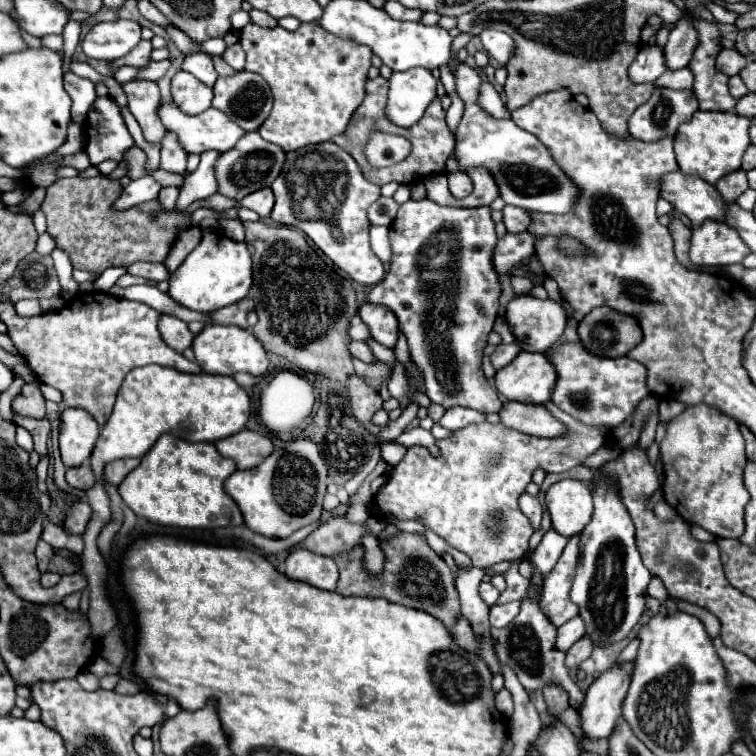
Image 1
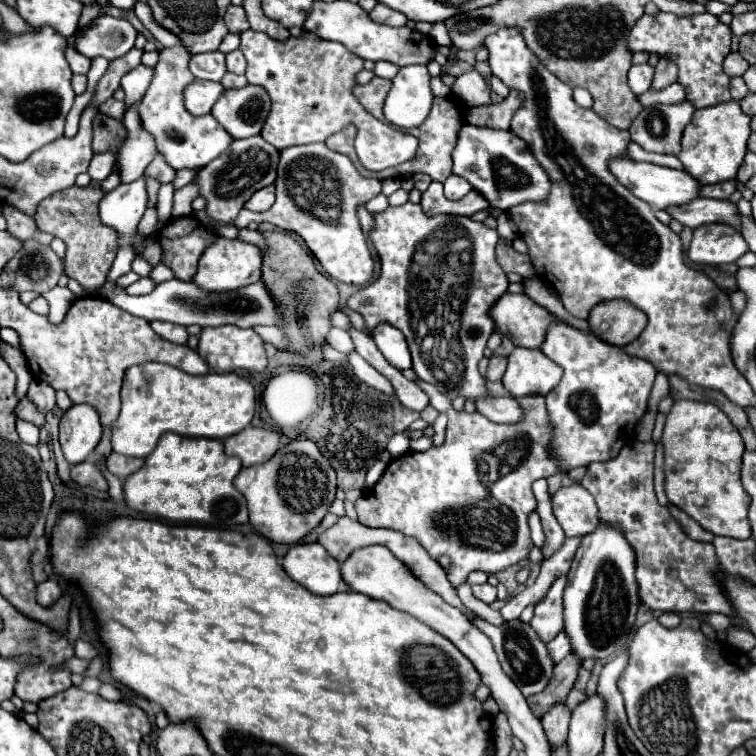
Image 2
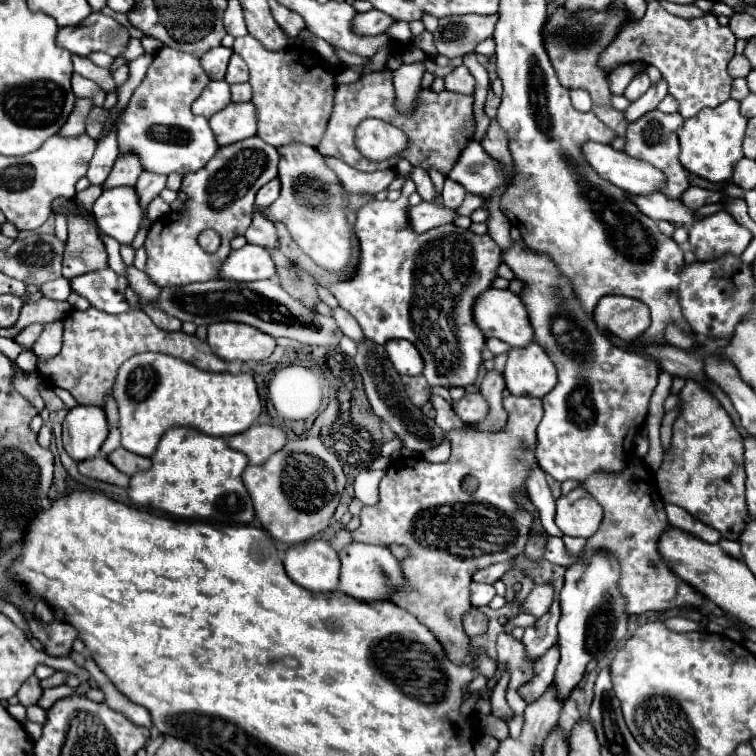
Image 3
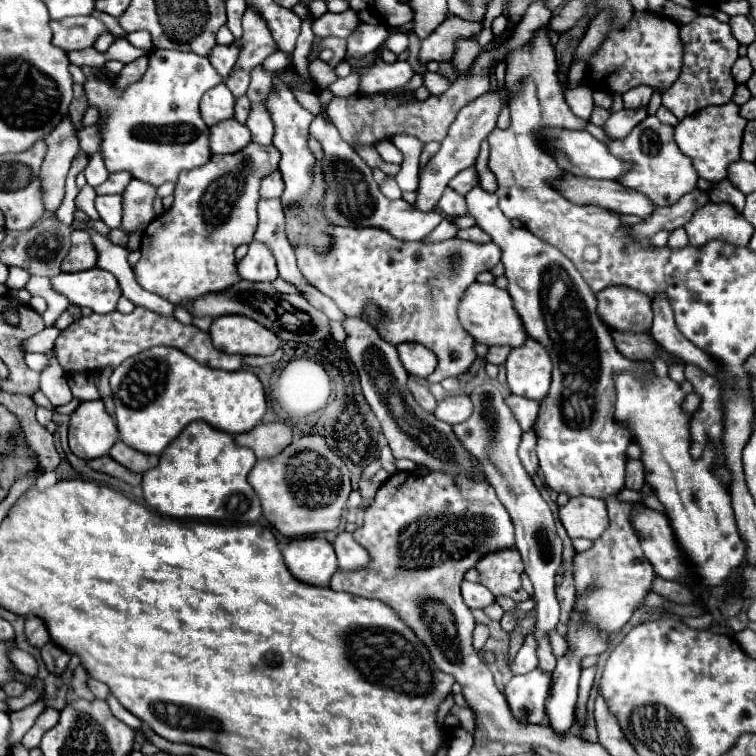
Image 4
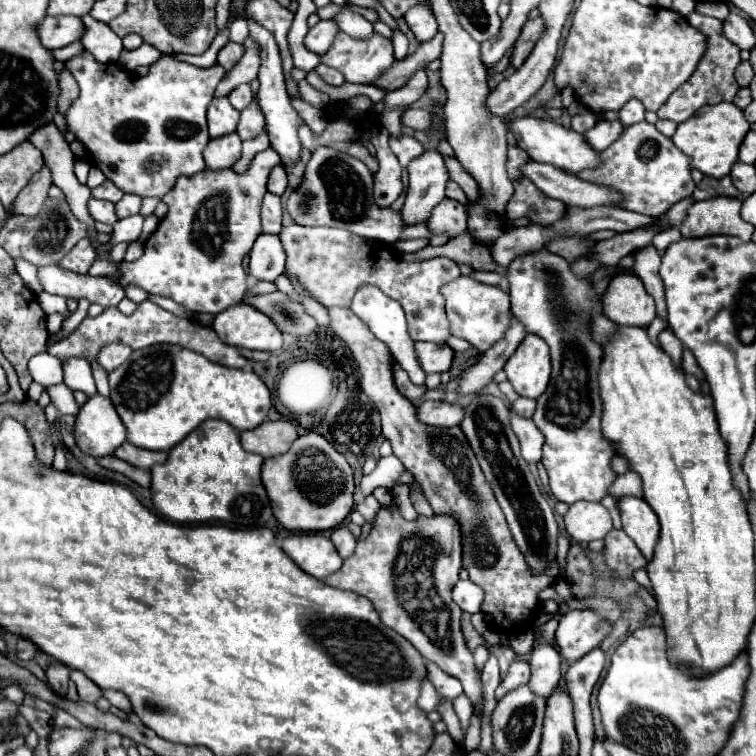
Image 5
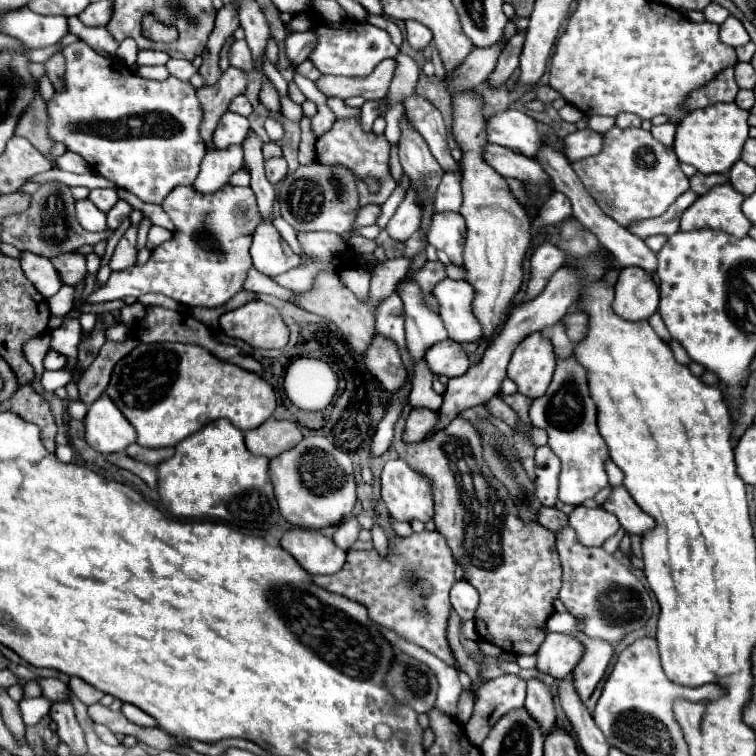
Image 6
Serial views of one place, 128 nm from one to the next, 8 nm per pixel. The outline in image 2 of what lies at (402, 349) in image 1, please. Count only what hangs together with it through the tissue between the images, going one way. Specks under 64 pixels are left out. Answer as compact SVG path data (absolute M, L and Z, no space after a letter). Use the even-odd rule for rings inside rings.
M417 379L416 383L429 396L430 405L448 414L450 420L446 428L446 440L444 444L425 452L406 452L400 458L394 458L388 464L384 476L370 490L366 500L356 500L358 520L372 528L394 528L404 532L406 536L418 538L418 542L432 558L448 554L452 558L452 566L448 568L448 580L452 582L452 586L466 582L466 576L474 570L494 574L506 570L512 564L518 564L520 560L526 560L530 548L534 546L528 528L528 514L536 508L532 482L560 474L560 468L556 468L556 464L548 460L548 440L552 440L552 424L548 424L544 396L526 396L518 400L524 410L522 422L496 424L480 414L454 412L450 400L442 396L436 386L421 379Z

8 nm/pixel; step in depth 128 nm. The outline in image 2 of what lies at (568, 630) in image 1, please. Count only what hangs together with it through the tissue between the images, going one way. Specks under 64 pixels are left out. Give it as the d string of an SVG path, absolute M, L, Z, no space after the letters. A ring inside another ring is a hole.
M562 630L554 640L548 642L548 650L550 650L550 656L554 662L562 660L564 656L568 656L572 652L572 644L568 640L568 634Z

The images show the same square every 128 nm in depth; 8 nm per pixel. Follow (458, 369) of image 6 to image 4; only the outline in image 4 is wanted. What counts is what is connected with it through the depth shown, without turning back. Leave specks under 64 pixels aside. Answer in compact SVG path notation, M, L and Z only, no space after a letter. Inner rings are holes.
M404 342L404 344L398 344L396 350L400 356L400 362L404 364L404 368L410 376L426 378L428 374L434 372L436 356L432 352L428 352L428 348L424 348L422 344Z

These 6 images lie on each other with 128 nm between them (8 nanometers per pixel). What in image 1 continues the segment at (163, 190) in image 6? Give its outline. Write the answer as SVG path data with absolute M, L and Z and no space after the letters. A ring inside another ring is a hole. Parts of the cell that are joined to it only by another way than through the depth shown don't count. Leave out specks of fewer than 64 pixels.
M166 104L166 106L158 108L158 116L160 116L162 124L166 126L166 130L172 130L178 134L178 140L186 152L196 152L196 154L202 154L204 150L228 152L236 146L240 136L246 134L238 124L232 124L232 120L228 120L228 116L224 116L224 112L220 112L220 110L206 110L202 114L190 116L190 114L180 112L174 104Z

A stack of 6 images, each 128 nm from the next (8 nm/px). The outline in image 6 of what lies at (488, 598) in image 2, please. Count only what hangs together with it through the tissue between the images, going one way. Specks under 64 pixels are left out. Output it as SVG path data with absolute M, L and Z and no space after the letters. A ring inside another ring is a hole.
M460 580L450 590L450 604L462 620L472 620L478 608L478 592L466 580Z

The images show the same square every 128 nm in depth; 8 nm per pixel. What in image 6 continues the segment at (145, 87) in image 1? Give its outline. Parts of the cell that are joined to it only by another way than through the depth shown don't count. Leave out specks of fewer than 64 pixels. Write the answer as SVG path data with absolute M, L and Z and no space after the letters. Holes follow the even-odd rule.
M98 188L98 190L90 190L88 196L100 210L108 212L116 202L118 202L118 192L116 188Z

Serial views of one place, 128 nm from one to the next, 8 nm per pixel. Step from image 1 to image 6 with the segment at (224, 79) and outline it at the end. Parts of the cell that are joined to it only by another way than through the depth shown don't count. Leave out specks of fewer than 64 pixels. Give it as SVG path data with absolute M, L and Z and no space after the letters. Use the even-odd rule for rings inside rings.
M232 144L232 148L206 148L206 156L200 166L200 174L194 182L198 192L210 194L224 186L232 172L244 166L244 152L240 144Z

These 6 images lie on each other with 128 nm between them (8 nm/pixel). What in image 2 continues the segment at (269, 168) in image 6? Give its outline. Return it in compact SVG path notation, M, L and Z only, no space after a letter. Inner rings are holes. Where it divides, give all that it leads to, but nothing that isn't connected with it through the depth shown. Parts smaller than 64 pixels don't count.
M274 184L258 190L250 200L244 202L244 208L250 212L266 212L274 204Z

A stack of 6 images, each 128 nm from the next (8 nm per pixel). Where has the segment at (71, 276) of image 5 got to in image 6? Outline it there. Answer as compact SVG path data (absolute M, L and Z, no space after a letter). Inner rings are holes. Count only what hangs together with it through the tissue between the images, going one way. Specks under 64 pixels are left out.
M22 252L20 264L22 264L26 278L36 286L36 290L40 290L42 296L50 298L60 290L60 286L62 286L60 274L54 270L54 266L48 258L42 258L42 256L36 256L30 252Z

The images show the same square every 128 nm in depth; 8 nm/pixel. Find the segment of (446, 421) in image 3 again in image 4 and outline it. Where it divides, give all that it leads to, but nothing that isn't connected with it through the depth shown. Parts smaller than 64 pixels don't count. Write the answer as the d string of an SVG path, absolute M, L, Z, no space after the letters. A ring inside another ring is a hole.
M494 384L476 386L472 392L472 402L474 402L472 416L466 422L456 424L452 428L458 436L458 440L464 444L464 448L468 448L468 452L472 452L476 458L480 458L484 462L486 476L514 522L516 548L522 554L524 570L534 584L534 596L536 596L536 628L532 634L538 640L538 656L540 656L538 668L542 668L544 672L552 672L556 666L556 658L550 652L550 642L548 642L546 634L548 634L548 630L556 628L558 616L560 616L558 600L554 594L554 584L556 584L554 578L556 578L556 570L560 566L562 540L556 534L554 516L552 516L548 504L544 502L544 498L540 496L532 478L526 474L526 470L520 464L518 444L522 438L522 430L520 430L514 414L510 412L510 408L506 406L500 390Z

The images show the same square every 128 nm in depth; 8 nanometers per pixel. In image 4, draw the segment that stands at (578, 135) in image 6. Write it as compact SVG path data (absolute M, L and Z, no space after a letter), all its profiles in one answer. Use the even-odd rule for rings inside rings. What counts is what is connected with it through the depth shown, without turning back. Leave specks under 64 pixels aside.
M648 106L644 108L622 108L618 112L612 112L608 118L608 124L604 126L606 134L612 138L624 138L636 124L640 124L648 116Z

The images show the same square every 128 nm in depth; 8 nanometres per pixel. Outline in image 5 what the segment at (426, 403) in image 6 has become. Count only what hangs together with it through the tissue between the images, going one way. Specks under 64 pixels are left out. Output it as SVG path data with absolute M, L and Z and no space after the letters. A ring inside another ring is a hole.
M362 286L358 292L356 292L356 296L354 296L354 300L352 300L352 312L390 348L390 352L392 352L392 356L394 356L394 360L408 372L408 376L410 376L410 380L414 382L414 384L424 384L424 378L426 378L426 374L424 374L424 370L420 368L420 364L416 362L416 354L414 354L414 340L408 336L408 330L406 330L406 318L404 318L404 310L402 310L402 306L396 302L396 300L392 300L392 298L388 298L386 294L382 294L376 286Z

